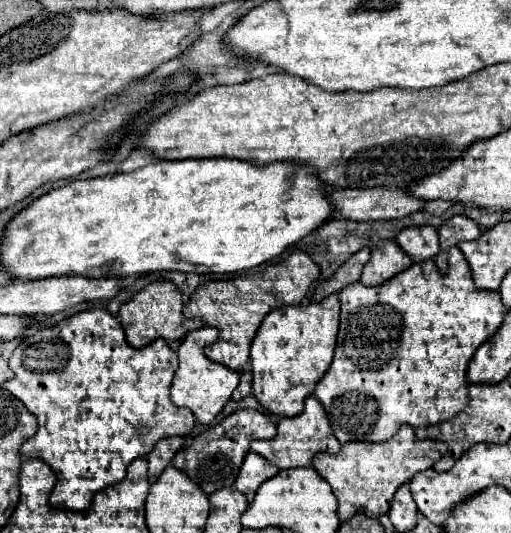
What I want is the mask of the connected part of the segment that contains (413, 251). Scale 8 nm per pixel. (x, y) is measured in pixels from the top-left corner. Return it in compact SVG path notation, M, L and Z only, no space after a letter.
M431 225L421 227L407 227L399 231L397 243L413 261L433 259L439 253L439 235L437 229Z

